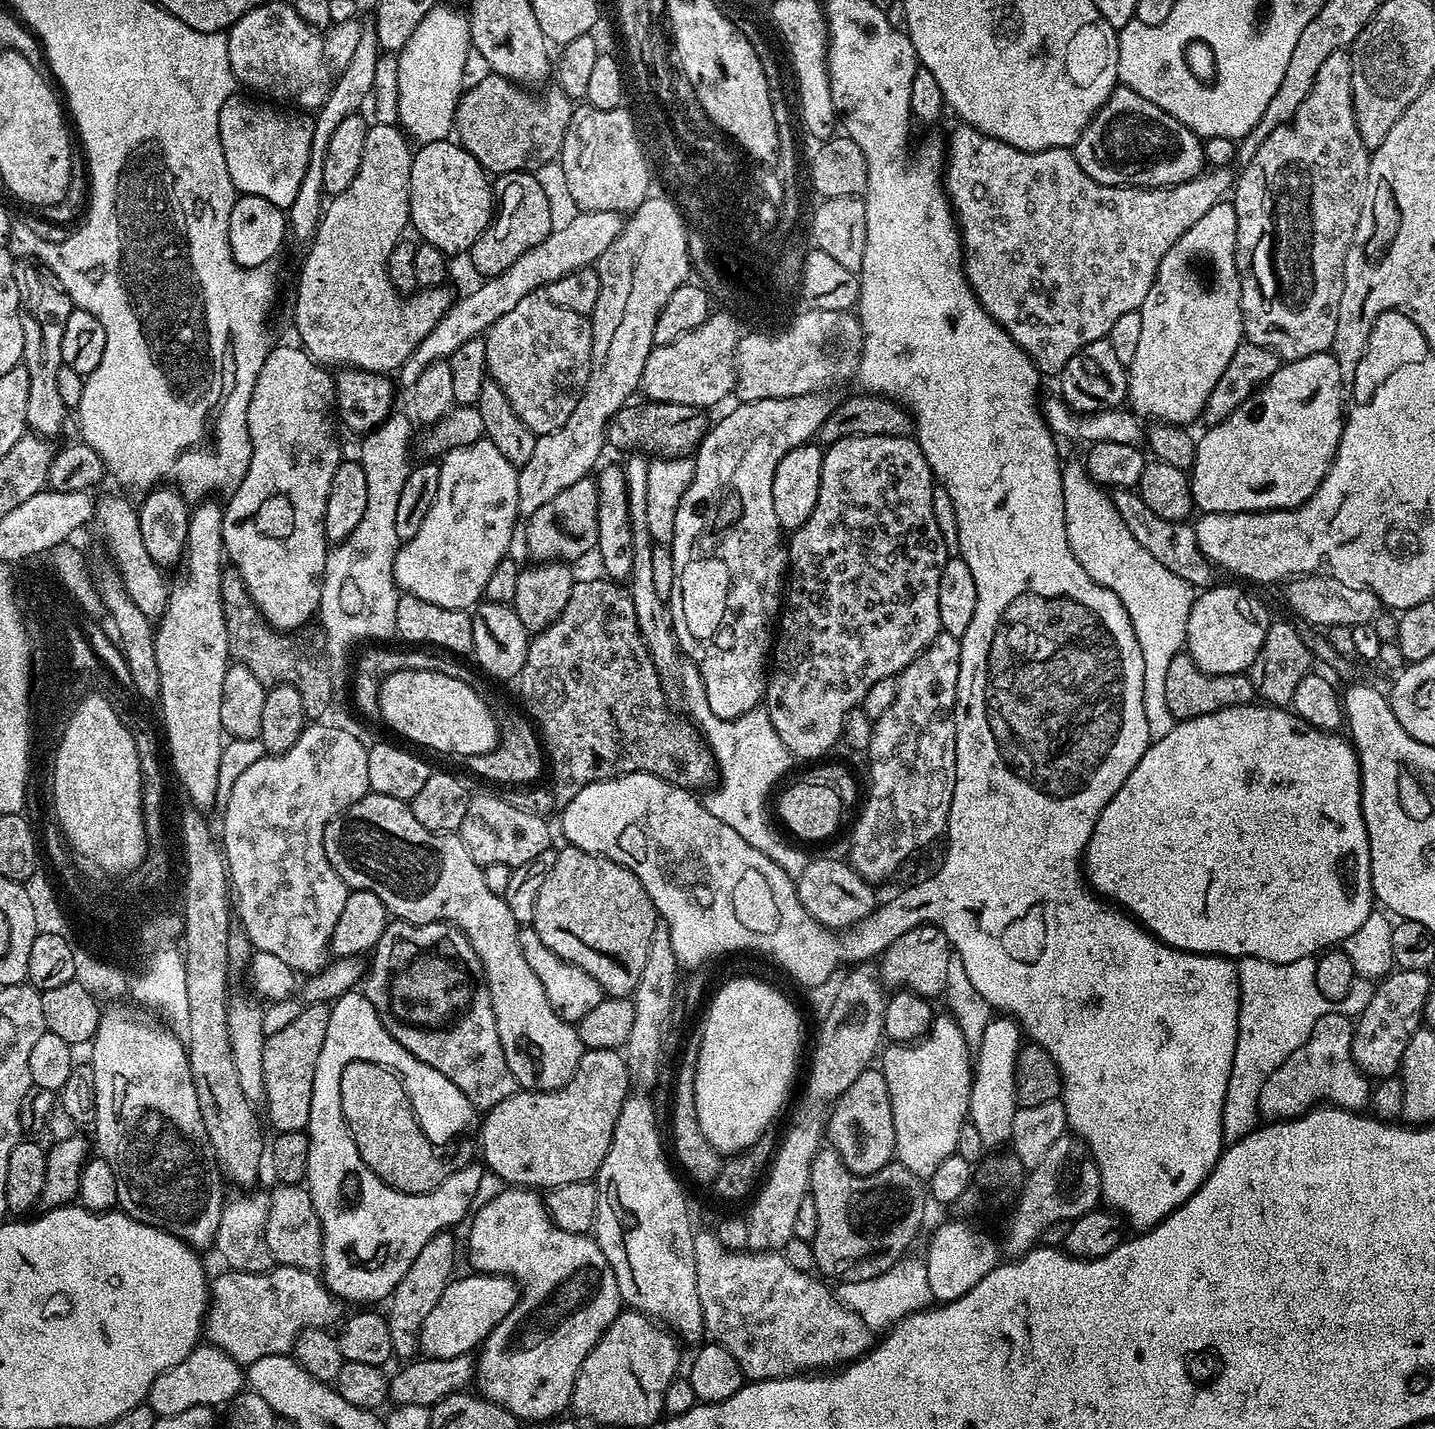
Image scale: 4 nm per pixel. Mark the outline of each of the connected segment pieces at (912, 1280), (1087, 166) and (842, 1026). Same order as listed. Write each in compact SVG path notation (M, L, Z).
M901 1257L894 1267L874 1278L862 1279L861 1282L841 1281L834 1290L836 1299L857 1313L873 1330L889 1329L902 1317L908 1316L909 1312L923 1311L933 1301L930 1282L923 1259L910 1257Z
M1118 86L1094 114L1094 118L1076 139L1074 151L1078 166L1094 178L1094 182L1115 188L1169 188L1171 184L1185 184L1205 171L1204 146L1201 137L1191 132L1178 118L1166 114L1154 102L1146 102L1142 94Z
M875 963L857 964L836 988L832 1005L820 1024L816 1045L812 1048L812 1065L808 1068L808 1096L827 1105L835 1102L843 1092L850 1090L854 1078L873 1067L881 1051L884 1035L884 1001L886 988Z

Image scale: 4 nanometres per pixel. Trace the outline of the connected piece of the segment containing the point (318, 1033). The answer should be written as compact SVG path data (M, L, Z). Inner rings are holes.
M327 1003L309 1004L278 1034L267 1037L262 1050L262 1078L266 1080L266 1098L263 1107L268 1108L268 1120L276 1132L303 1132L310 1118L310 1097L314 1095L314 1069L318 1066L318 1054L322 1054L322 1042L326 1042L326 1026L330 1026L331 1007Z

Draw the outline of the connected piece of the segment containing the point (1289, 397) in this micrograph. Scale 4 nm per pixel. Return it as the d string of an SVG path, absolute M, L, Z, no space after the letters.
M1331 351L1319 352L1301 360L1281 363L1280 369L1230 418L1211 425L1208 433L1196 441L1196 453L1190 469L1192 498L1201 513L1273 512L1297 508L1318 490L1322 478L1336 457L1346 419L1345 405L1340 405L1340 367Z

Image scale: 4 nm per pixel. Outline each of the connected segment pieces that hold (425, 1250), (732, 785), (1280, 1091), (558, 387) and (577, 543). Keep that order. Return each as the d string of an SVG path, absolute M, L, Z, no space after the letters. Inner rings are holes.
M451 1231L439 1232L426 1246L422 1246L418 1258L414 1258L414 1263L406 1274L402 1274L402 1282L392 1292L387 1301L386 1315L390 1326L390 1346L393 1357L400 1362L408 1362L420 1352L420 1331L422 1322L426 1322L430 1310L434 1310L434 1305L438 1303L438 1298L442 1298L442 1290L446 1290L448 1283L454 1278L452 1272L456 1268L456 1240L452 1237Z
M681 663L679 685L682 690L684 688L684 700L688 703L689 710L696 715L695 723L708 747L712 749L712 757L716 759L718 783L707 793L709 796L703 797L706 810L710 810L714 818L726 822L726 826L732 827L739 836L746 838L746 842L750 842L754 850L762 850L766 858L782 866L788 876L800 876L808 865L809 853L791 848L772 829L773 817L770 815L768 795L771 794L772 787L787 774L788 767L794 764L794 757L790 750L786 750L786 742L778 738L778 730L774 730L774 722L770 722L767 708L757 706L739 716L737 720L713 722L712 711L706 698L706 686L695 664ZM736 728L741 737L736 736Z
M1330 1010L1318 1018L1312 1037L1298 1046L1298 1050L1294 1050L1294 1054L1290 1054L1290 1058L1270 1074L1270 1078L1266 1078L1266 1086L1262 1086L1262 1094L1258 1098L1260 1114L1265 1121L1295 1120L1321 1102L1350 1112L1360 1112L1369 1107L1369 1077L1360 1071L1352 1057L1353 1027L1353 1021L1340 1010Z
M547 291L526 294L518 302L518 306L514 306L514 310L502 314L498 322L488 327L483 341L486 346L488 376L498 386L502 386L502 394L510 398L510 406L514 406L514 414L518 414L518 418L531 421L532 404L577 404L580 393L588 385L592 365L591 319L582 314L574 314L574 310L558 306L558 302L550 302Z
M595 479L579 480L574 482L574 486L566 486L566 490L561 490L554 498L550 498L550 502L534 510L534 514L527 517L525 526L522 528L522 536L524 532L524 544L528 547L528 552L532 555L531 559L536 562L547 562L549 560L558 560L561 562L573 562L572 560L580 560L589 551L595 549L598 542L598 490L596 489Z

